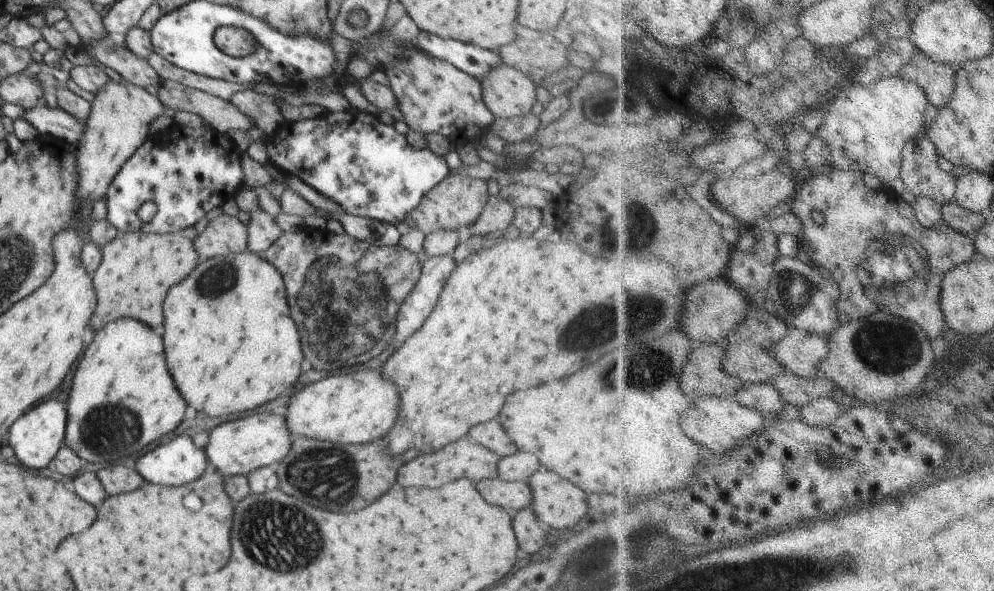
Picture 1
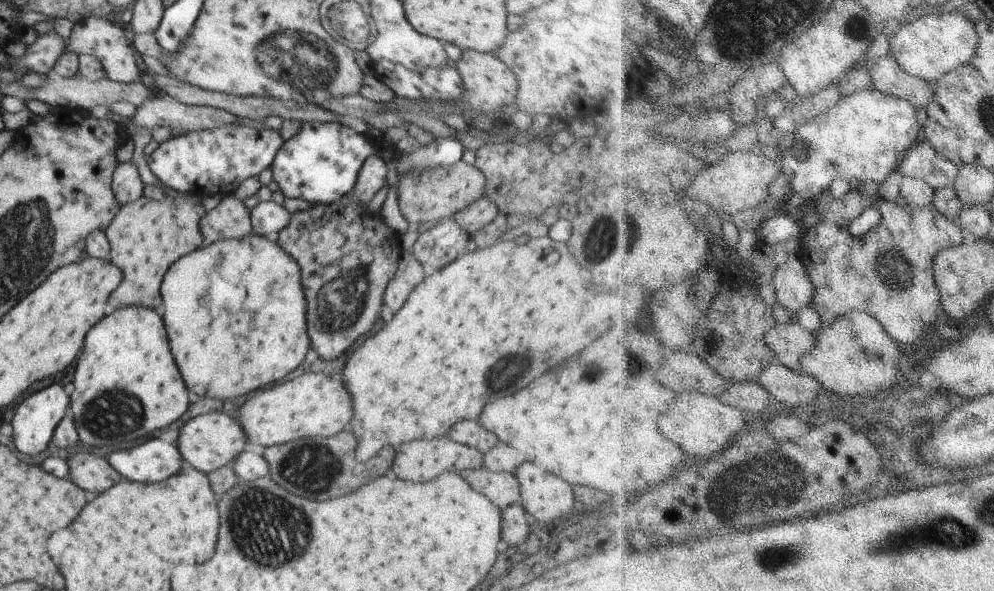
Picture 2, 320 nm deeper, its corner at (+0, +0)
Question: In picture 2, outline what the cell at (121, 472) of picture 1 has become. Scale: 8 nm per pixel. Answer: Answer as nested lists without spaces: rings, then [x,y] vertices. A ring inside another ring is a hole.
[[[74,452],[67,455],[66,462],[70,466],[72,482],[86,492],[100,494],[120,480],[120,474],[112,468],[107,458],[92,452]]]

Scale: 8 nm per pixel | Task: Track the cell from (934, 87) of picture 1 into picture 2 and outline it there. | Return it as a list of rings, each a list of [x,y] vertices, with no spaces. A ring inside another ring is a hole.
[[[889,55],[868,65],[874,76],[873,88],[910,100],[918,109],[927,109],[937,94],[936,84],[912,76],[900,66],[898,58]]]

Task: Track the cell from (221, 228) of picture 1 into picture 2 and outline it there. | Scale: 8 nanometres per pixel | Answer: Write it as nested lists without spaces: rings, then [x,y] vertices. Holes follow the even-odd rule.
[[[224,196],[222,202],[200,220],[200,230],[204,236],[202,246],[220,240],[240,240],[253,233],[251,214],[236,196]]]

